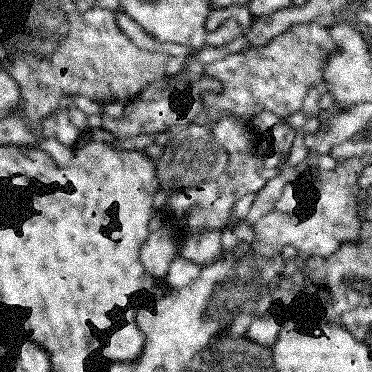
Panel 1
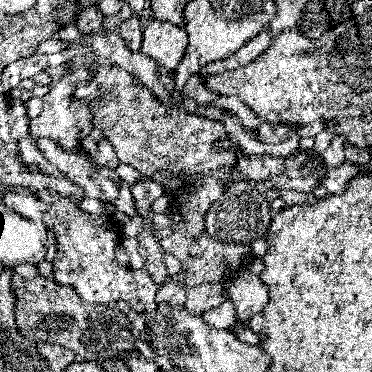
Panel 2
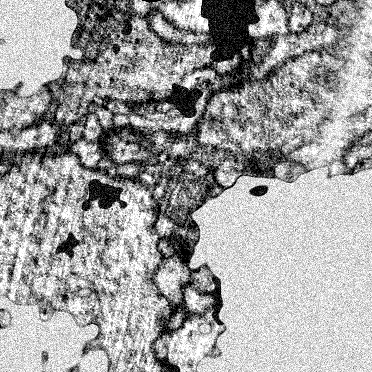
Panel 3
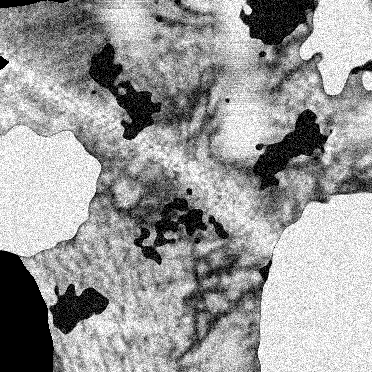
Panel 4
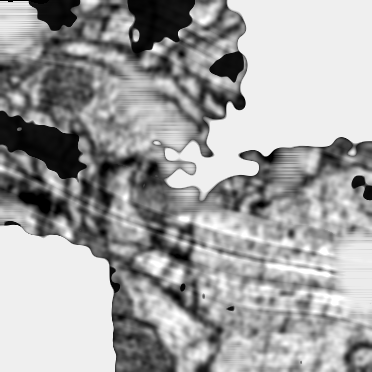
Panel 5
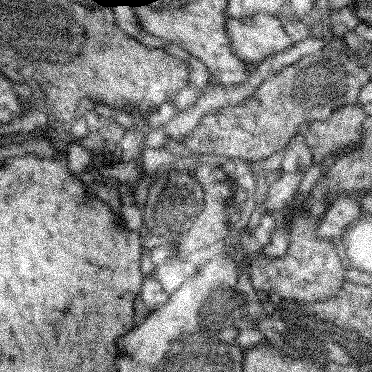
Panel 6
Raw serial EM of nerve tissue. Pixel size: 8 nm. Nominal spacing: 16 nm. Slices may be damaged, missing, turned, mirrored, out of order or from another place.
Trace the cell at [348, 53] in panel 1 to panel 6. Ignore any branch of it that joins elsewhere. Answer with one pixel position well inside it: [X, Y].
[343, 129]

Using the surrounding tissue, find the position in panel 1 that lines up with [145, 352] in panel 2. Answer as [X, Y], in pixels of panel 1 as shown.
[262, 308]

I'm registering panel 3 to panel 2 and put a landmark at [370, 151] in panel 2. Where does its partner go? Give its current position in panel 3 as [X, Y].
[59, 129]

